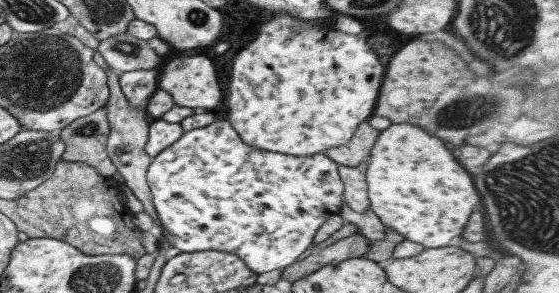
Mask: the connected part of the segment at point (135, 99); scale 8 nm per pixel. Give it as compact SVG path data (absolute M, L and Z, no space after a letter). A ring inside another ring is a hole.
M157 70L129 71L120 74L122 91L133 106L145 108L145 103L156 90Z

